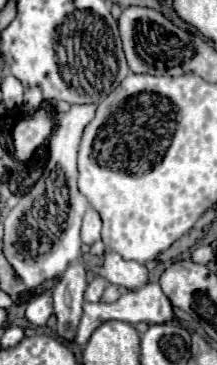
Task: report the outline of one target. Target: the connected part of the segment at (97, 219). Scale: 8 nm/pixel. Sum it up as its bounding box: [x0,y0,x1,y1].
[81,208,101,244]

